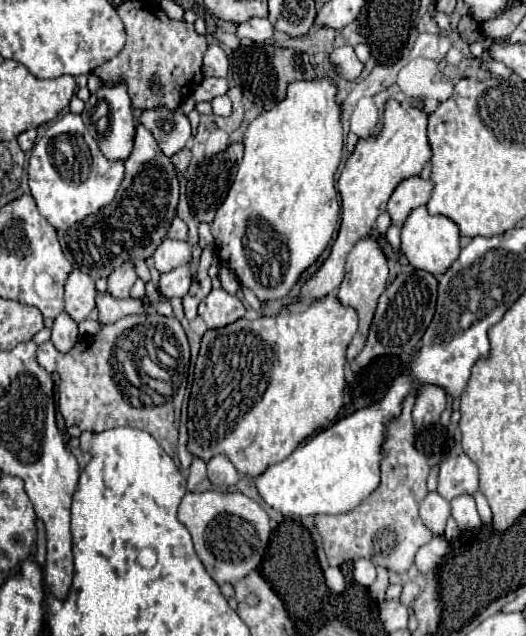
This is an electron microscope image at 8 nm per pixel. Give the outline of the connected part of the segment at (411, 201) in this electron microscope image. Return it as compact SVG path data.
M410 177L402 181L390 201L388 201L388 215L392 219L392 225L402 227L408 219L408 215L420 207L426 205L430 197L430 179L420 179L420 177Z

